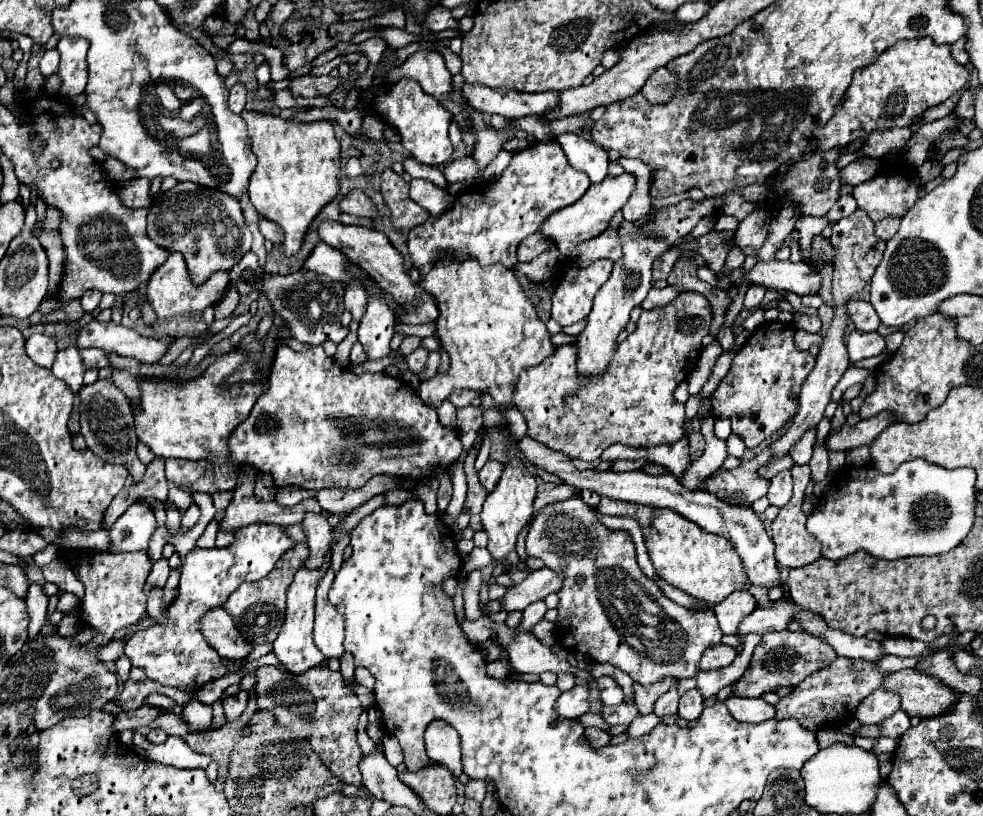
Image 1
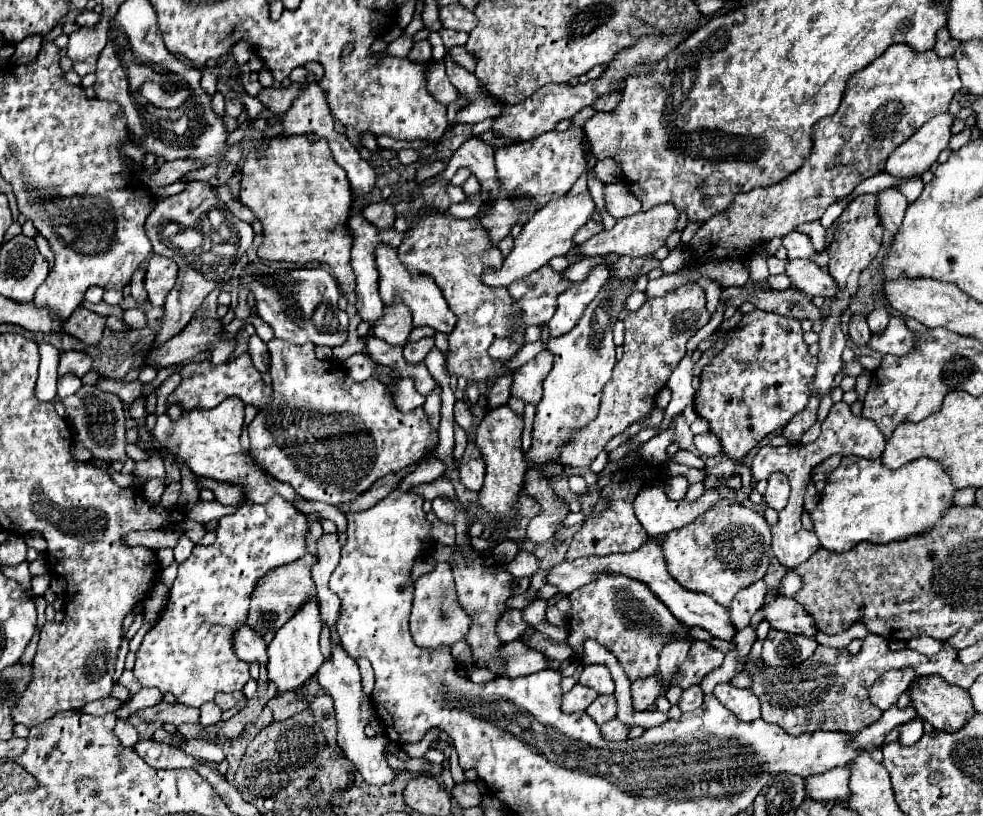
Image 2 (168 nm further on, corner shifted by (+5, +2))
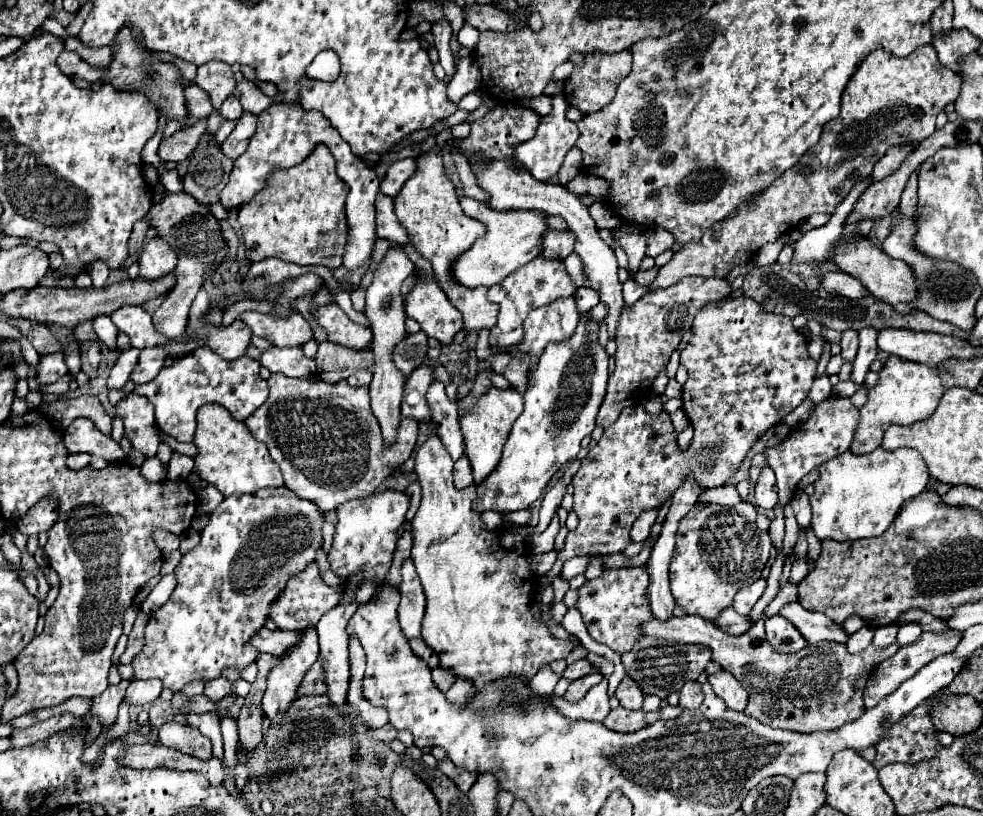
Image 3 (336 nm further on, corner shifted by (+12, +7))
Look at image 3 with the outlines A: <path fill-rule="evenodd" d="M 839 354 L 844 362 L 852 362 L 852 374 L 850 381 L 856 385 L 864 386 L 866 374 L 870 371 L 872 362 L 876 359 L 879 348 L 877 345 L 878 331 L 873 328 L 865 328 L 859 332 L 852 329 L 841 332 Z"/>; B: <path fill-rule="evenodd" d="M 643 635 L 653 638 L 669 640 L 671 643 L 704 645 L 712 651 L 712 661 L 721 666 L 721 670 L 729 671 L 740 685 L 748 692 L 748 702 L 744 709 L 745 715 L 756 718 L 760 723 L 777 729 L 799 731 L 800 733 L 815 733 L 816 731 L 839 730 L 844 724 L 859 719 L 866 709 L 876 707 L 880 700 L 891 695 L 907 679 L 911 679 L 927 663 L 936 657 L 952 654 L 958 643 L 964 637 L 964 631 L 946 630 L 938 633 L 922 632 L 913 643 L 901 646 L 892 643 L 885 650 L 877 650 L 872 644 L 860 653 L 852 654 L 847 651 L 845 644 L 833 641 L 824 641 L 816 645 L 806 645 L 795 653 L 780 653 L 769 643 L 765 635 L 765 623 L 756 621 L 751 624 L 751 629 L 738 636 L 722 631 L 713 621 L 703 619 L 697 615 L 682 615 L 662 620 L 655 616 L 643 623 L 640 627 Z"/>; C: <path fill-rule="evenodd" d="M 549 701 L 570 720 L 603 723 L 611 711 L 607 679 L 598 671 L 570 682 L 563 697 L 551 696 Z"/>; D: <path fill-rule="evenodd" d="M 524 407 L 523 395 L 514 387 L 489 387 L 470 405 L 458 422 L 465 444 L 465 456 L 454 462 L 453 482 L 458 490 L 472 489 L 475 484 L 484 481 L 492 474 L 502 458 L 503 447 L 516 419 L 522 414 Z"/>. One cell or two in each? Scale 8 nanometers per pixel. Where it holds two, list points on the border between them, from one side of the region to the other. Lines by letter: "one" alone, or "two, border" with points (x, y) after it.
A: two, border (859, 332), (858, 347), (852, 362)
B: two, border (900, 645), (896, 652), (888, 658), (884, 658), (869, 674), (862, 696), (865, 709)
C: two, border (605, 678), (577, 700), (567, 700), (562, 697)
D: two, border (466, 455), (471, 469), (475, 483)

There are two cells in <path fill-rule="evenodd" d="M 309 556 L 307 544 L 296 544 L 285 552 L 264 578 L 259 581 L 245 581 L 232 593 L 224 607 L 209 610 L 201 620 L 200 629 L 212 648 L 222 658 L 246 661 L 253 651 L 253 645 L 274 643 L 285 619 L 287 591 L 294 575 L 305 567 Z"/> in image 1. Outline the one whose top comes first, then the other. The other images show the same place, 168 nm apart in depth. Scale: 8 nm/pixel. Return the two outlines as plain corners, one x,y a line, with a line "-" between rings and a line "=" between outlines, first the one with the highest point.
296,544
291,550
285,552
280,560
264,578
259,581
245,581
232,593
227,602
224,603
224,610
232,615
236,628
247,642
256,645
259,643
274,643
278,637
285,619
287,607
287,591
292,584
294,575
300,568
305,567
309,556
307,544
=
224,607
209,610
201,620
200,629
222,658
246,661
246,656
253,651
252,643
240,634
232,615

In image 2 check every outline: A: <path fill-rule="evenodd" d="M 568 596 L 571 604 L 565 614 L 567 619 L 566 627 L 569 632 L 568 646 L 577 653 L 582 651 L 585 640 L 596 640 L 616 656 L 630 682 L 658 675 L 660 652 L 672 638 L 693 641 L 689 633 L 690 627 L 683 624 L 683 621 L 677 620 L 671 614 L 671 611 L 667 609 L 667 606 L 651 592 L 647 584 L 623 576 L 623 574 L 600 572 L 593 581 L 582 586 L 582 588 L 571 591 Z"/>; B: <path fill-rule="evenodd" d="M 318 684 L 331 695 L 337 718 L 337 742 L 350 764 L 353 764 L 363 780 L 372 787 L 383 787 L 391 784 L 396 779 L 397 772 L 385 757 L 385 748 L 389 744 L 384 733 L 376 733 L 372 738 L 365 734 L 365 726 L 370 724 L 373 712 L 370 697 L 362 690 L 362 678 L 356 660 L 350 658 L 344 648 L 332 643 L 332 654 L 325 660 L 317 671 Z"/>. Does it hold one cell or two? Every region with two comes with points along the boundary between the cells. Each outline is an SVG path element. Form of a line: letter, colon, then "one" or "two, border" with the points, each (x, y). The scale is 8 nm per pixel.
A: one
B: one

